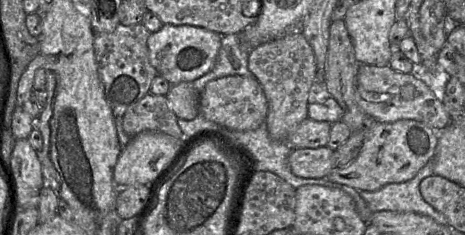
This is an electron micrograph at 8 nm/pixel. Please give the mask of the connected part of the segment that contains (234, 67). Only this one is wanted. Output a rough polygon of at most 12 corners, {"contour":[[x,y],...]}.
{"contour":[[222,35],[213,68],[192,83],[200,93],[225,76],[252,76],[239,35]]}

